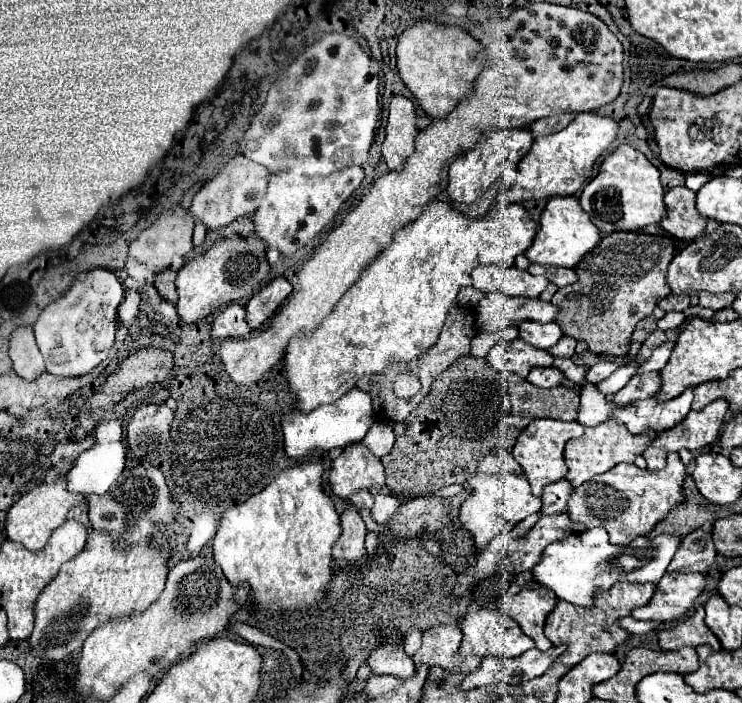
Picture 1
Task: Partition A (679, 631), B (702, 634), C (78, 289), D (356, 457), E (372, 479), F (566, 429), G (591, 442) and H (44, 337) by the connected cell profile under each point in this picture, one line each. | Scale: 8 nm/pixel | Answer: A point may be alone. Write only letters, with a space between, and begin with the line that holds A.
A B
C H
D E
F
G

